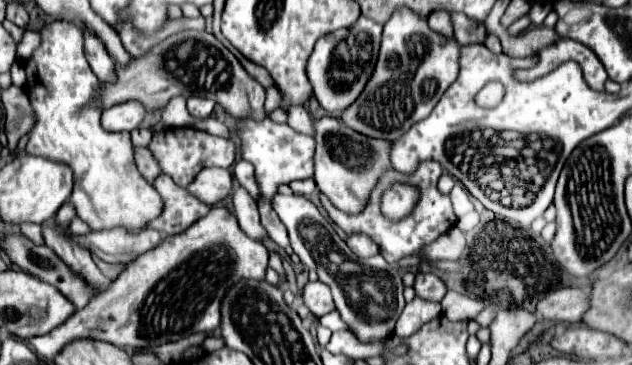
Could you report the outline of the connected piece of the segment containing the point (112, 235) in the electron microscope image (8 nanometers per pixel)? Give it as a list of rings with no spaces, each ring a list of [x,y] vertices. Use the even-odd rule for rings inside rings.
[[[110,229],[86,235],[72,235],[72,241],[106,263],[130,263],[146,249],[156,247],[162,237],[164,235],[154,229],[144,229],[140,235],[130,235],[126,229]]]

